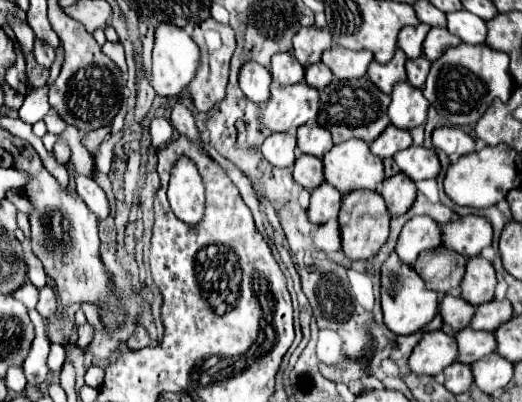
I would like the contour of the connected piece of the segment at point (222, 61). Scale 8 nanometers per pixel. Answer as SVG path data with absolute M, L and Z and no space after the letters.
M208 17L206 21L202 21L194 27L192 39L200 47L200 65L198 65L194 79L188 85L188 91L190 91L194 107L198 111L206 113L206 111L214 109L224 99L226 85L228 85L228 67L230 67L230 57L236 49L236 39L234 39L234 31L232 31L230 25L218 23L212 17Z

